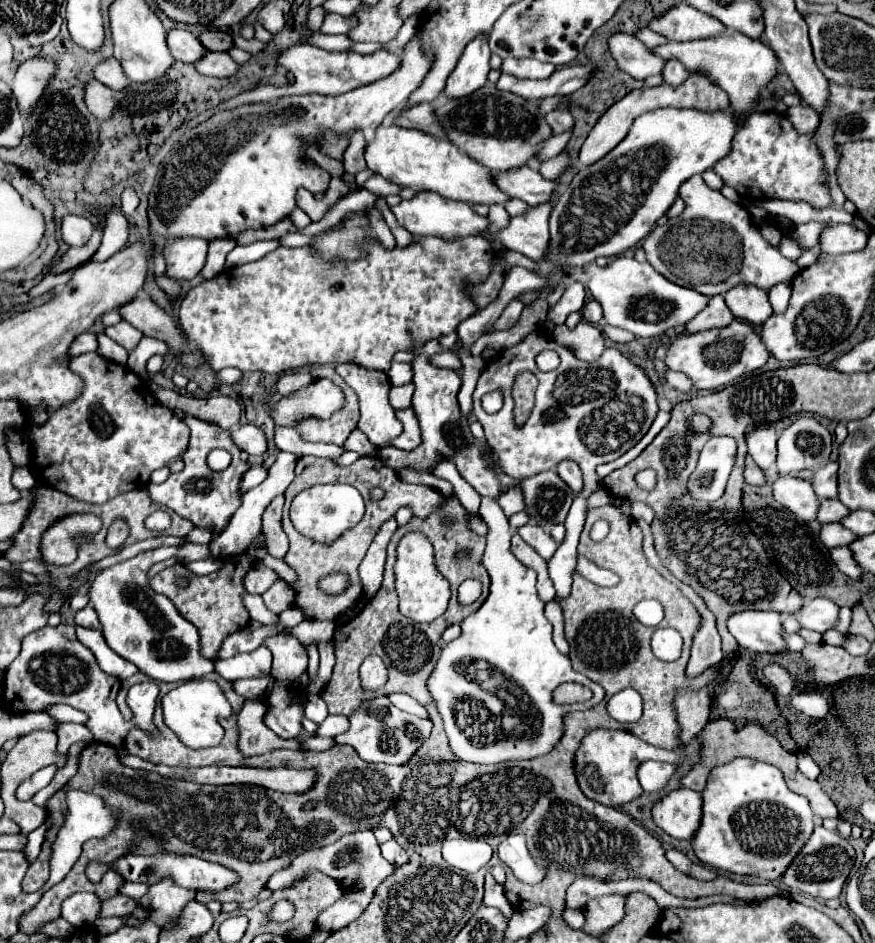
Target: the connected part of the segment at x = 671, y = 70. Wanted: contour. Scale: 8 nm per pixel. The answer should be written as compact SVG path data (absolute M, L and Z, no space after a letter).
M669 60L669 62L665 64L663 78L665 78L667 84L671 84L671 86L679 86L679 84L683 84L683 82L689 78L689 72L681 66L681 62Z

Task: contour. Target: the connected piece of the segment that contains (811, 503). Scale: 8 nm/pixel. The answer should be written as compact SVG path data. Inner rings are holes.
M797 476L779 478L773 484L773 494L777 502L787 506L793 514L797 514L797 518L805 518L805 520L815 518L821 504L817 500L817 494L813 492L811 482Z

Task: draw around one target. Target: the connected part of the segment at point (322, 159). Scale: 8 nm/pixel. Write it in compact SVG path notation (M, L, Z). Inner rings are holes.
M311 146L305 154L307 154L307 158L311 158L315 164L319 164L323 170L327 170L331 176L341 176L341 174L343 174L343 162L341 162L341 160L335 160L335 158L331 158L331 156L321 154L315 146Z

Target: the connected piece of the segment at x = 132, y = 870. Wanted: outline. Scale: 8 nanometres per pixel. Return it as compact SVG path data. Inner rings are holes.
M163 852L163 854L151 854L151 856L125 856L113 864L113 868L123 874L125 880L129 882L145 882L147 886L153 886L161 878L171 878L177 886L195 890L195 892L221 892L233 884L239 882L237 872L217 864L217 862L207 862L197 856L187 856L187 854L173 854L173 852Z

